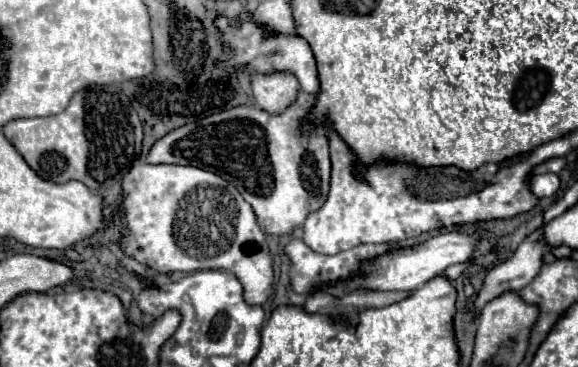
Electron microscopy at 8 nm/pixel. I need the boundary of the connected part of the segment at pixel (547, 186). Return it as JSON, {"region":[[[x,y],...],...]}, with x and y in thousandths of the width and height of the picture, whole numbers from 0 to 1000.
{"region":[[[917,474],[913,507],[917,507],[920,529],[938,540],[938,534],[962,529],[962,518],[969,512],[969,490],[962,474]]]}

